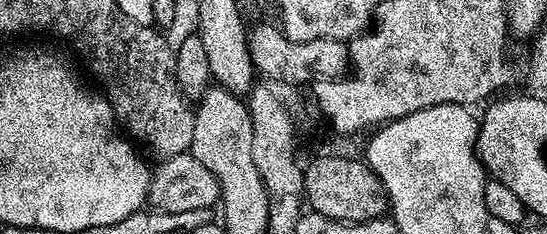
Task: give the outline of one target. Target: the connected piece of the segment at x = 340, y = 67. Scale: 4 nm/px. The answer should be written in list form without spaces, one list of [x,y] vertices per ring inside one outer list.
[[[274,22],[259,23],[247,33],[247,48],[255,62],[256,72],[268,80],[279,83],[307,83],[321,79],[338,79],[349,71],[349,47],[342,39],[293,41],[283,34]]]

